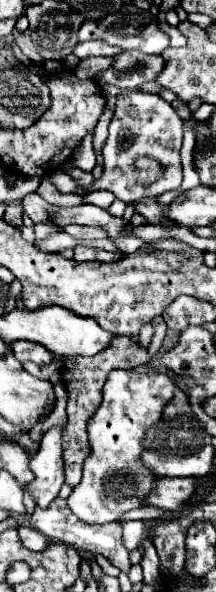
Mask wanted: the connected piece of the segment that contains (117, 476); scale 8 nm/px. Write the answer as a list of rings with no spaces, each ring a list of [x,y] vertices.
[[[113,371],[103,387],[103,403],[89,419],[91,455],[85,459],[83,479],[67,499],[69,509],[85,523],[111,523],[119,521],[129,509],[141,507],[143,499],[151,493],[155,475],[141,463],[141,441],[145,429],[161,419],[165,405],[173,399],[175,385],[163,373],[137,373]]]

